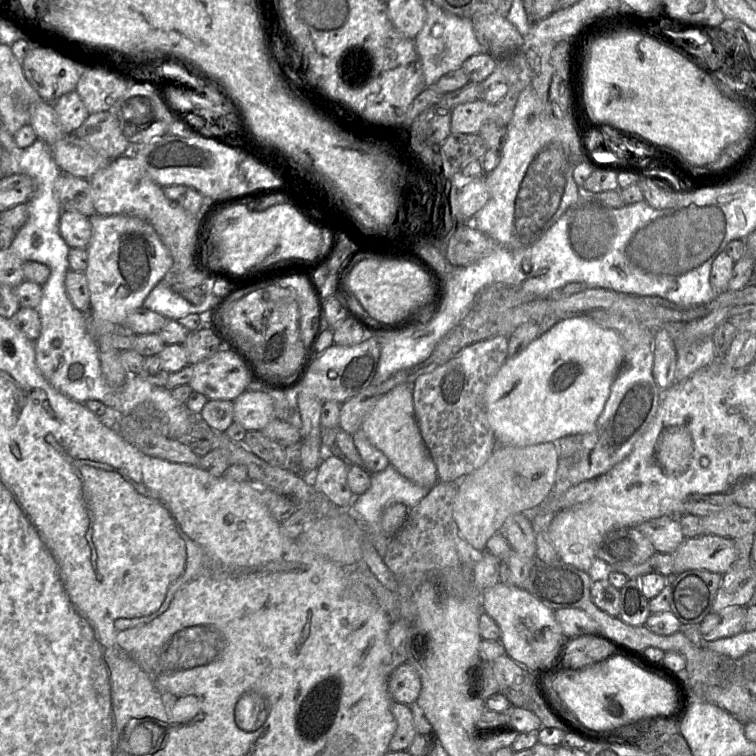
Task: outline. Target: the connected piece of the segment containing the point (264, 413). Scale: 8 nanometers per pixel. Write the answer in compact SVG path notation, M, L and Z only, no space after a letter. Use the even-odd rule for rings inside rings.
M247 390L233 400L233 415L246 431L261 431L275 418L273 400L264 391Z

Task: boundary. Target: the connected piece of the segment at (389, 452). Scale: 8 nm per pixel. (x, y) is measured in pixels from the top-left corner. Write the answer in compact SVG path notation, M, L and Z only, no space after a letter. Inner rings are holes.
M410 383L399 384L382 396L367 414L360 429L368 440L384 453L390 465L402 476L422 487L432 487L438 482L436 465L415 418Z

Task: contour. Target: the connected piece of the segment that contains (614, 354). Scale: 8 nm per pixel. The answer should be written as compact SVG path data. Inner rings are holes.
M588 315L558 321L523 351L508 357L484 392L486 418L500 446L524 447L576 434L593 433L609 397L611 385L624 362L620 335L596 324Z

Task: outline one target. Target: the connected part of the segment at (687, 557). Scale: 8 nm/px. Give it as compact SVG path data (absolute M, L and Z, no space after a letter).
M711 534L686 538L672 555L676 574L687 570L724 574L738 558L733 539Z

